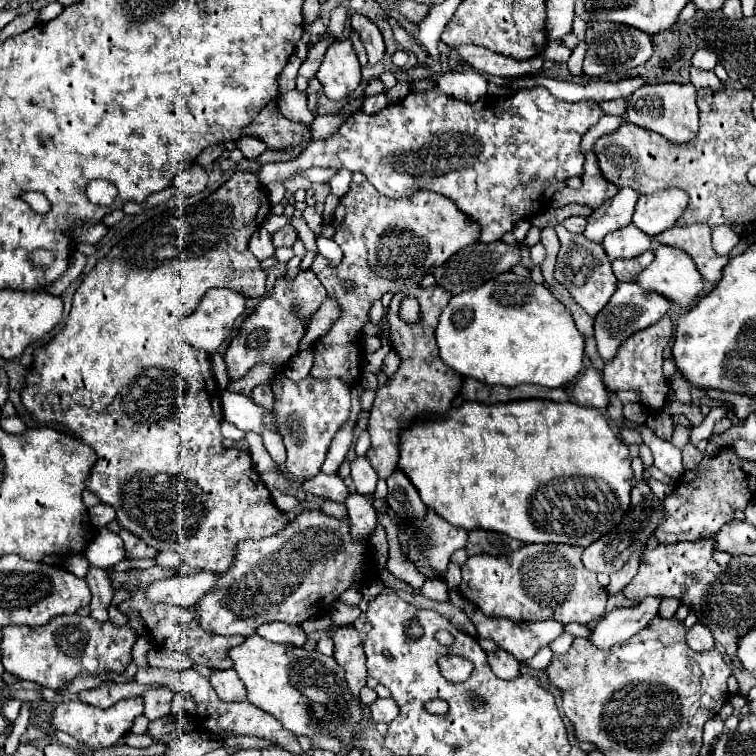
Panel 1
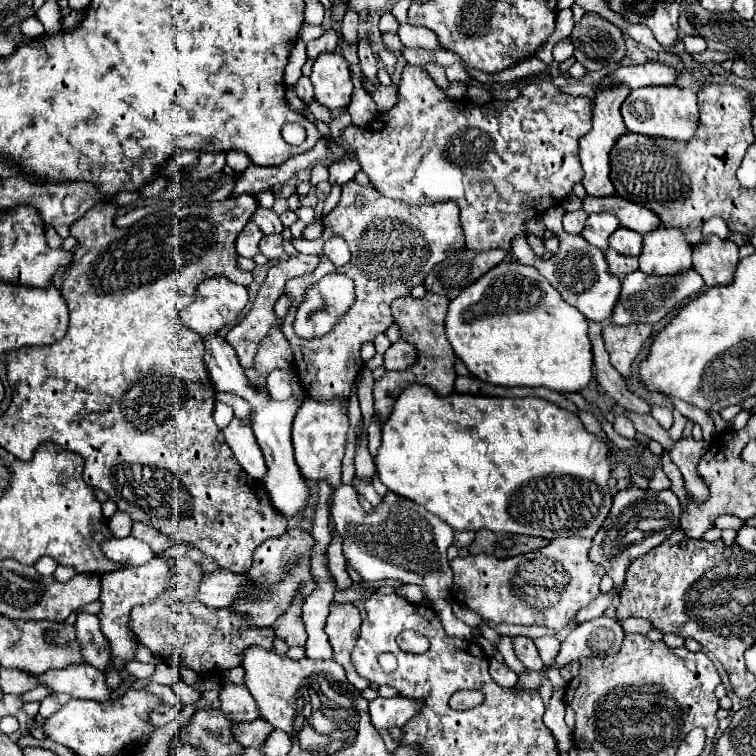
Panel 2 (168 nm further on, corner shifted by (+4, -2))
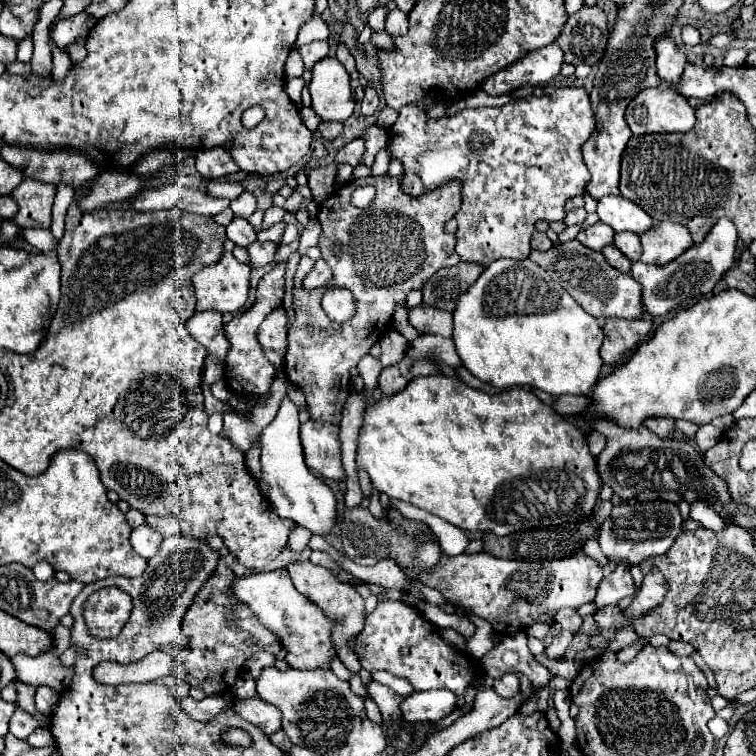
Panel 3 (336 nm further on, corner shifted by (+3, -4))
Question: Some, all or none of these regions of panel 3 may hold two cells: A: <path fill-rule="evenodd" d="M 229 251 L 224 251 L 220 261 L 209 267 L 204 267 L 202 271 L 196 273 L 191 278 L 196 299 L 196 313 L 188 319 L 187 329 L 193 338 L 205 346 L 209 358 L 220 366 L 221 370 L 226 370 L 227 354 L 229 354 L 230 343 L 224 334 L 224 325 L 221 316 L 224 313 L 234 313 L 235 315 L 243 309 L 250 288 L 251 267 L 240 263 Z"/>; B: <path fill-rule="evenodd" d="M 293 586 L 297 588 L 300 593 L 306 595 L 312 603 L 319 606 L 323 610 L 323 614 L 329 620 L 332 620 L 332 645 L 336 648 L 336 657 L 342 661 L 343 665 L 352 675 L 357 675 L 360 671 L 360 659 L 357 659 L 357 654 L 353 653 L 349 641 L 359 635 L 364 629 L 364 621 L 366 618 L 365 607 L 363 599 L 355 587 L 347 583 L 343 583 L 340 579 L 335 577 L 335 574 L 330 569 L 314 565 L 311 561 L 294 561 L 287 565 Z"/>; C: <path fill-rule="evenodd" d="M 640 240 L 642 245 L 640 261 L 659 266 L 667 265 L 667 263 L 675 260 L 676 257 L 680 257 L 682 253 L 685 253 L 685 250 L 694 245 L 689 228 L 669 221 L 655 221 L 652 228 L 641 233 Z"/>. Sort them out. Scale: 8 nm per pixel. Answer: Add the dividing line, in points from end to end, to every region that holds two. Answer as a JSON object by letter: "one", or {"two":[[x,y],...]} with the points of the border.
{"A":{"two":[[196,312],[217,310],[222,313]]},"B":"one","C":"one"}

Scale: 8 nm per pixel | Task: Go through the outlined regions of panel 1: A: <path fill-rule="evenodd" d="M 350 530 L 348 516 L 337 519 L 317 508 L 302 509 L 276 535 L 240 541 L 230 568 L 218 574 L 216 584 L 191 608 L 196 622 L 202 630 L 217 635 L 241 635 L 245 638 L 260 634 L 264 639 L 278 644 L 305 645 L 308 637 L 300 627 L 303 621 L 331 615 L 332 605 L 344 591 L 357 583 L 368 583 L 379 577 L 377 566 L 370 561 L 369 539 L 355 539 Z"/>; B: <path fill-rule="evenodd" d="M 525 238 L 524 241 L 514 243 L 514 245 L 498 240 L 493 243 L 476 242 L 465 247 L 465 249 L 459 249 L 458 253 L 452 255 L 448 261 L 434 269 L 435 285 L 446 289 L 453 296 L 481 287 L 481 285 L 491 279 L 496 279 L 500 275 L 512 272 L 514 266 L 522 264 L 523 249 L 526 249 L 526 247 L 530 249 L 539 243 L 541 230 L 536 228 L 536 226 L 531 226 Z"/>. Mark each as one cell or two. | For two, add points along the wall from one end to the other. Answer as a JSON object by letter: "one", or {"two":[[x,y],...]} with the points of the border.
{"A":{"two":[[299,626],[297,624],[274,621],[263,624],[256,631],[257,633]]},"B":"one"}

